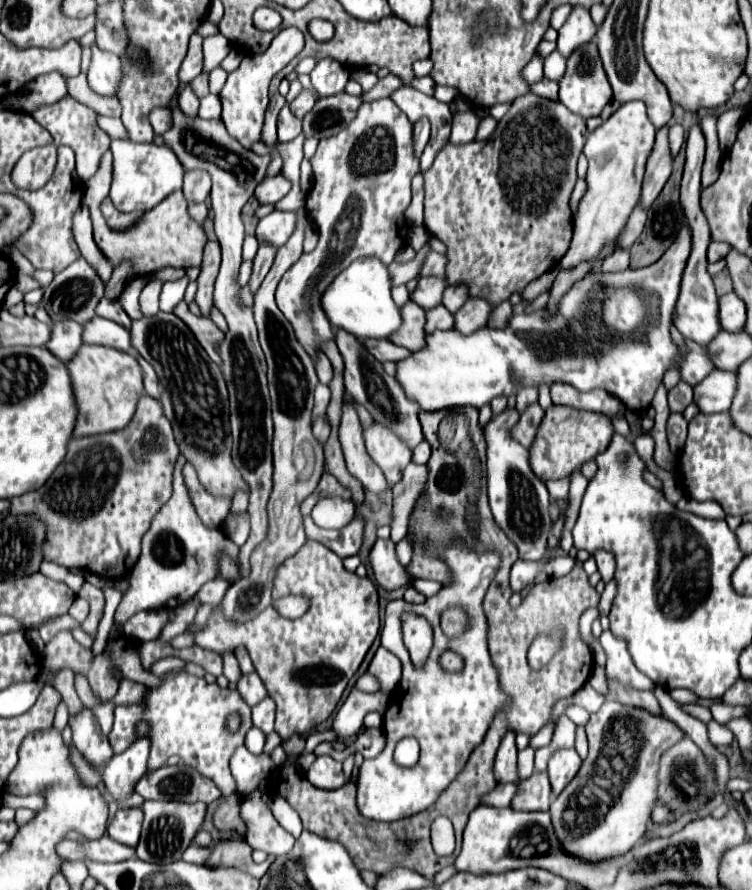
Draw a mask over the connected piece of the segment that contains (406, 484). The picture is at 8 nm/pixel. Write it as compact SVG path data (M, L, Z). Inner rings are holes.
M410 463L404 471L402 481L392 487L394 509L392 509L392 535L390 535L390 539L394 543L398 543L408 531L408 517L410 517L410 511L412 511L416 499L424 491L426 477L428 477L428 465Z

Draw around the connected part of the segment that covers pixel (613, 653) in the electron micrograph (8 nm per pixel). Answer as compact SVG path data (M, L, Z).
M604 631L600 635L600 643L608 655L606 675L610 681L616 681L632 689L652 689L654 687L654 683L648 681L648 677L636 669L624 641L612 637L612 631Z

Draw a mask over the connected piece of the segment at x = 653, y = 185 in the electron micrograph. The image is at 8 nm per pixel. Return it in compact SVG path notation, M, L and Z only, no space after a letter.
M664 125L662 129L656 131L656 145L646 165L642 197L640 197L640 203L644 207L650 207L652 201L660 195L660 189L670 177L670 169L672 169L672 153L668 145L668 125Z

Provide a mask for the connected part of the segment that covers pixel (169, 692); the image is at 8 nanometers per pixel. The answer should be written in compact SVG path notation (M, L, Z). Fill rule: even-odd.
M182 671L168 673L166 683L160 689L148 689L146 707L120 705L114 709L114 727L108 735L114 753L122 753L136 739L134 727L140 719L148 721L152 727L152 731L148 733L148 737L152 739L148 771L162 767L170 755L178 755L186 765L198 769L204 777L212 779L222 795L236 793L236 781L230 773L230 757L234 755L236 747L244 745L246 731L252 729L250 707L236 689L222 691L216 683L206 683L202 677L194 677ZM232 711L242 715L242 727L238 733L230 735L224 729L224 719Z

